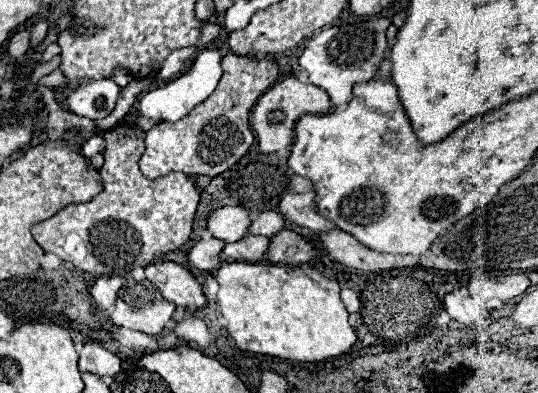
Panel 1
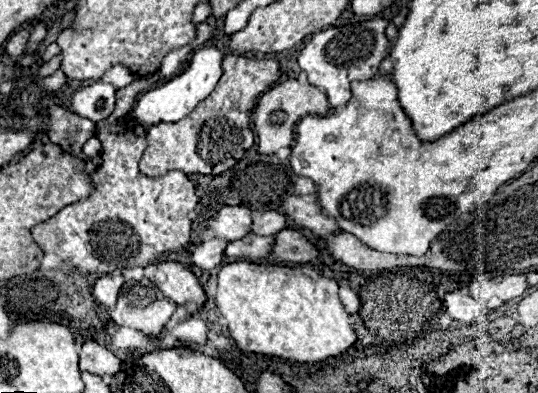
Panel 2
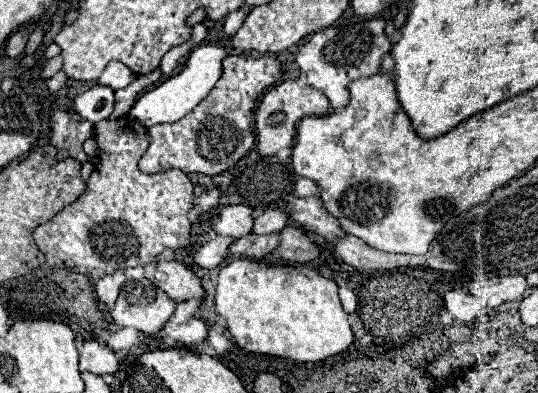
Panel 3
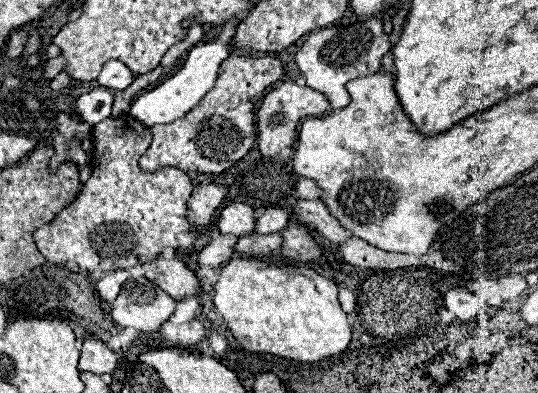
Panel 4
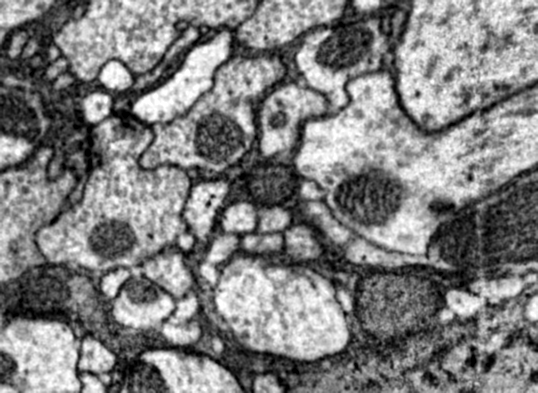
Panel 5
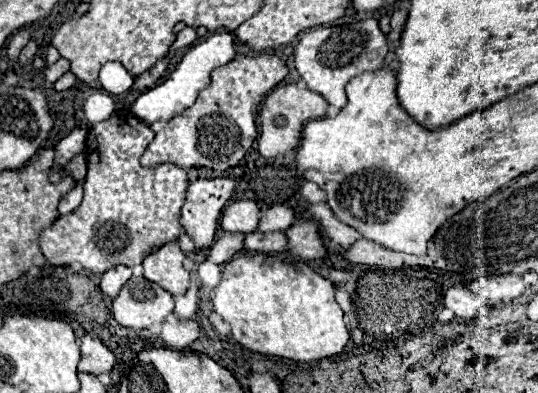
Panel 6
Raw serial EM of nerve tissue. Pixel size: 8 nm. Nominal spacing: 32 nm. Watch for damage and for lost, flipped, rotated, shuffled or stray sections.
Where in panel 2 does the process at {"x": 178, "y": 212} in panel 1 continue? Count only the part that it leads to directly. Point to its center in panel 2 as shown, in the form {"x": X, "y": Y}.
{"x": 156, "y": 213}

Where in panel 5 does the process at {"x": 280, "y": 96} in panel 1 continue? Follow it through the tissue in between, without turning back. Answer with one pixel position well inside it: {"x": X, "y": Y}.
{"x": 282, "y": 113}

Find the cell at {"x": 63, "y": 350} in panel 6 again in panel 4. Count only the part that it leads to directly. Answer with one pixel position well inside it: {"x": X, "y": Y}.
{"x": 40, "y": 357}

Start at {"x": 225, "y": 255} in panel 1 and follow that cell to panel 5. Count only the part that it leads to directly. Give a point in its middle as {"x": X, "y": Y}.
{"x": 255, "y": 244}

